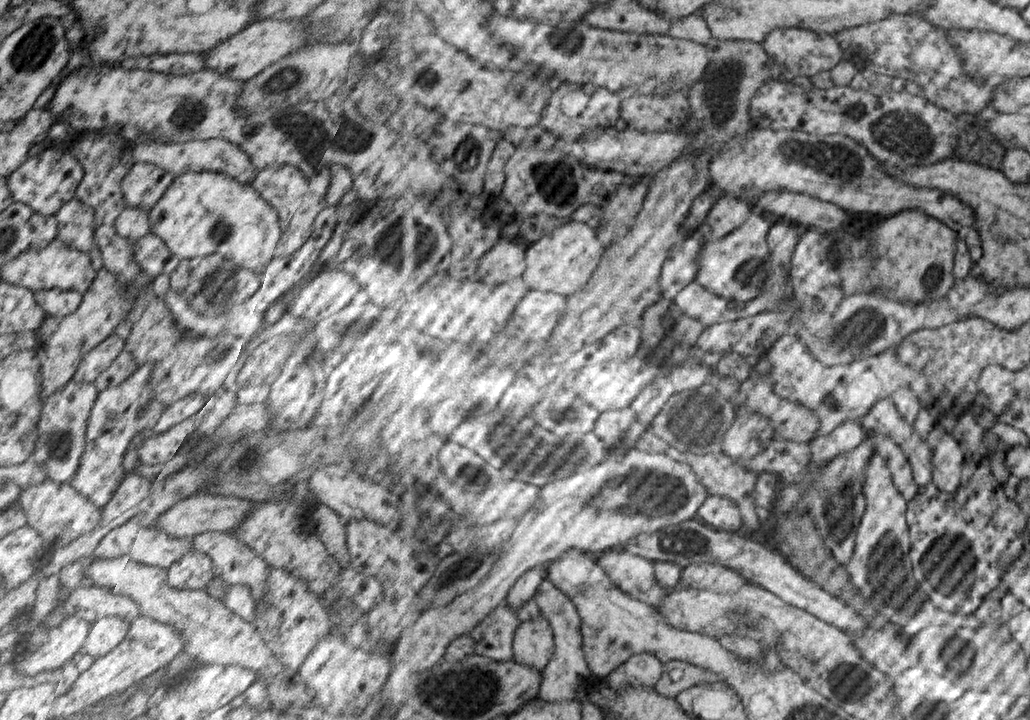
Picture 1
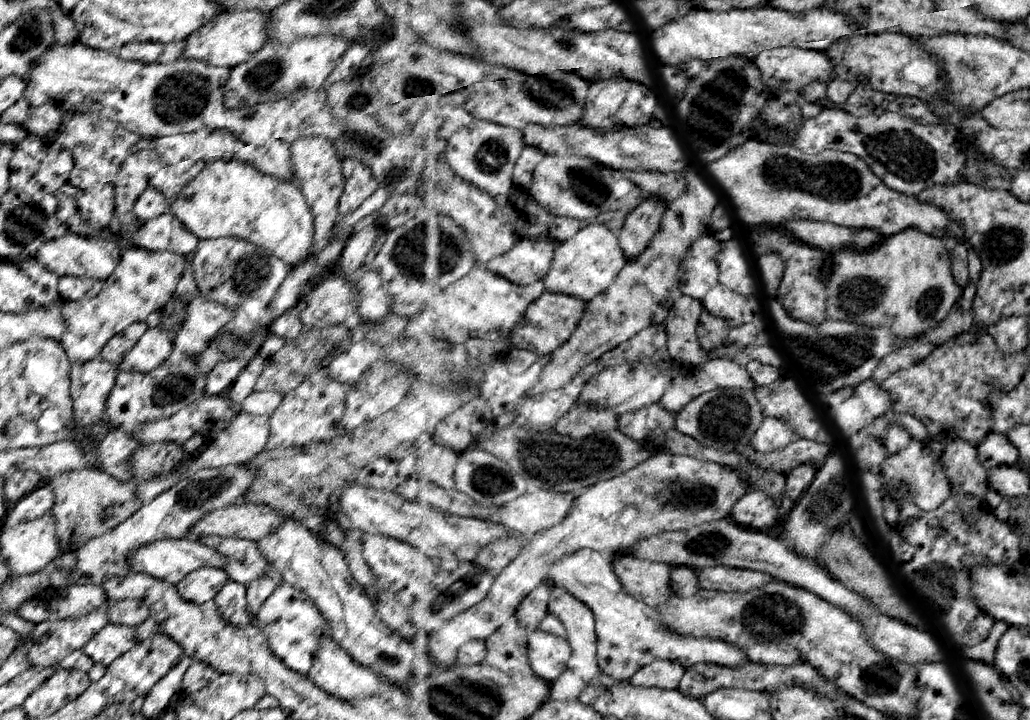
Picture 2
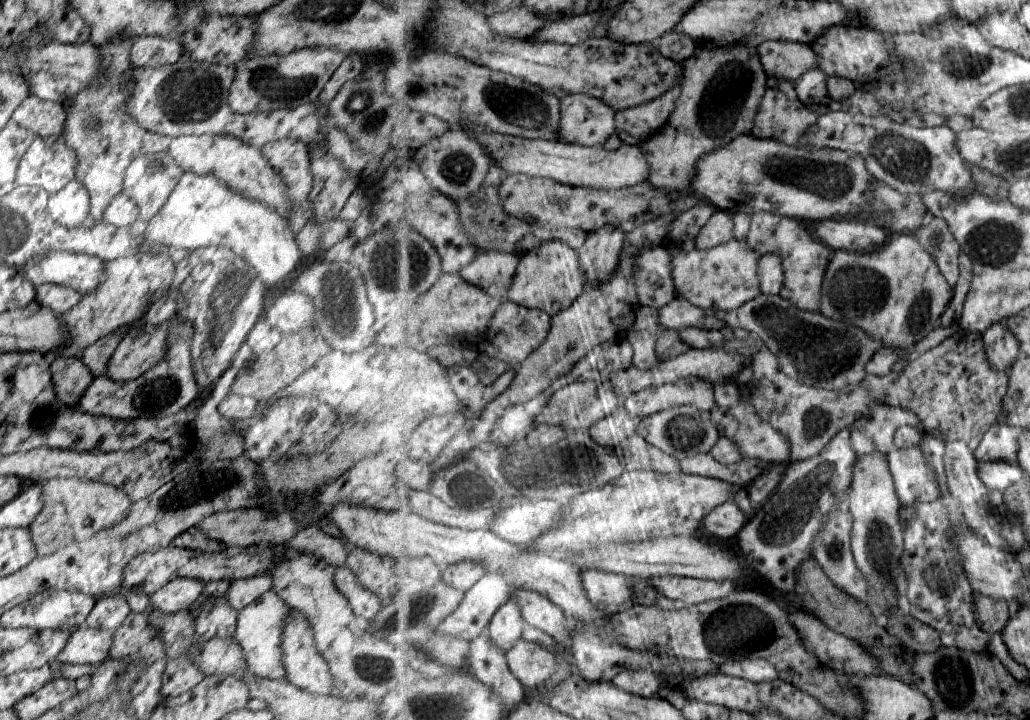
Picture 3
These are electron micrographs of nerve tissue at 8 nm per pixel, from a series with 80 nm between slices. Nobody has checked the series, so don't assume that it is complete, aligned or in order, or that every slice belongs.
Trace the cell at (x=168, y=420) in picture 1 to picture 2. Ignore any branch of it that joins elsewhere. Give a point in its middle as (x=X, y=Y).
(x=245, y=278)

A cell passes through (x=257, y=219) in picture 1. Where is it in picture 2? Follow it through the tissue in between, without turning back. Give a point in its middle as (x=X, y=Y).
(x=230, y=198)

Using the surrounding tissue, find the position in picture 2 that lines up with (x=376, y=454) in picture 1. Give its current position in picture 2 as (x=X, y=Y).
(x=391, y=462)

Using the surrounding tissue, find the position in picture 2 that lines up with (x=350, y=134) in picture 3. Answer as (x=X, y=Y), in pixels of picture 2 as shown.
(x=377, y=125)

